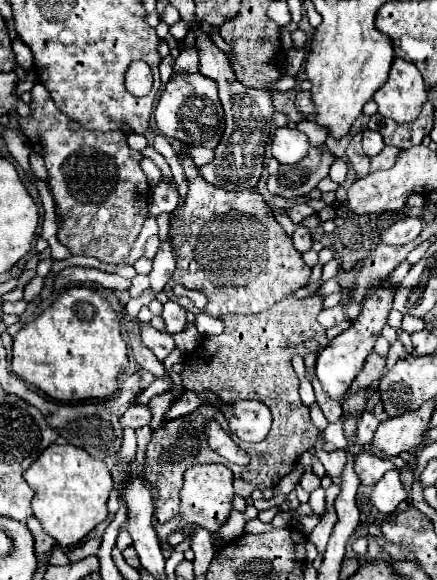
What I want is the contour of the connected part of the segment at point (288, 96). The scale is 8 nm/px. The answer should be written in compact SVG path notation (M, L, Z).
M292 89L292 91L286 91L286 93L272 93L272 99L274 99L274 109L276 111L286 113L290 121L298 123L298 121L304 121L306 115L296 109L296 105L294 105L295 95L296 91Z

